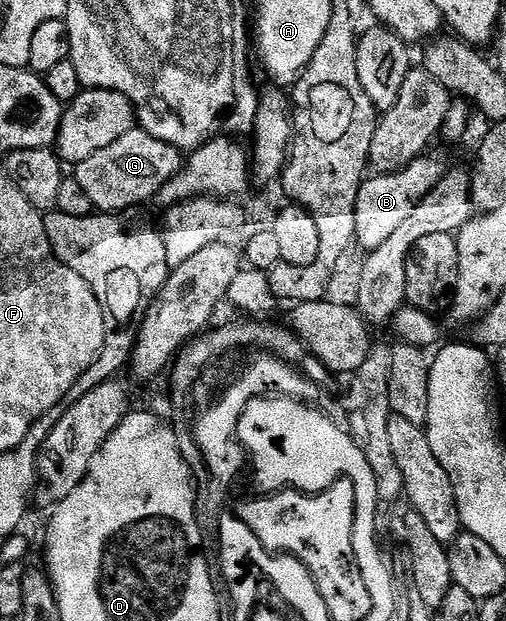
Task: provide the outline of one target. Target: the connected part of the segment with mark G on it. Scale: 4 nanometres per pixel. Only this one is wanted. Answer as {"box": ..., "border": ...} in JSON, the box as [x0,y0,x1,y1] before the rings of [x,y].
{"box":[73,129,185,214],"border":[[[130,129],[117,143],[109,143],[97,155],[89,155],[89,159],[74,166],[73,175],[77,183],[85,190],[85,195],[95,204],[100,214],[121,213],[134,210],[134,205],[142,201],[150,202],[155,194],[177,176],[185,164],[184,154],[161,139],[153,139],[144,129]]]}

